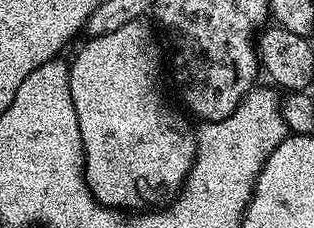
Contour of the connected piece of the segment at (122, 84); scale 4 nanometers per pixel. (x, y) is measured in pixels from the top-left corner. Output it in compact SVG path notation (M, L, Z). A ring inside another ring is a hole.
M140 19L133 23L125 23L117 31L109 31L109 35L101 35L84 40L83 50L75 57L75 62L70 62L71 70L71 94L73 95L73 107L77 107L77 123L81 127L81 143L83 144L83 164L87 170L87 186L91 188L91 194L96 197L102 205L109 209L121 209L124 211L154 211L171 204L183 185L187 182L193 163L195 162L195 139L196 130L182 117L175 113L175 109L163 98L159 90L159 45L155 42L156 30L152 22L147 19Z

